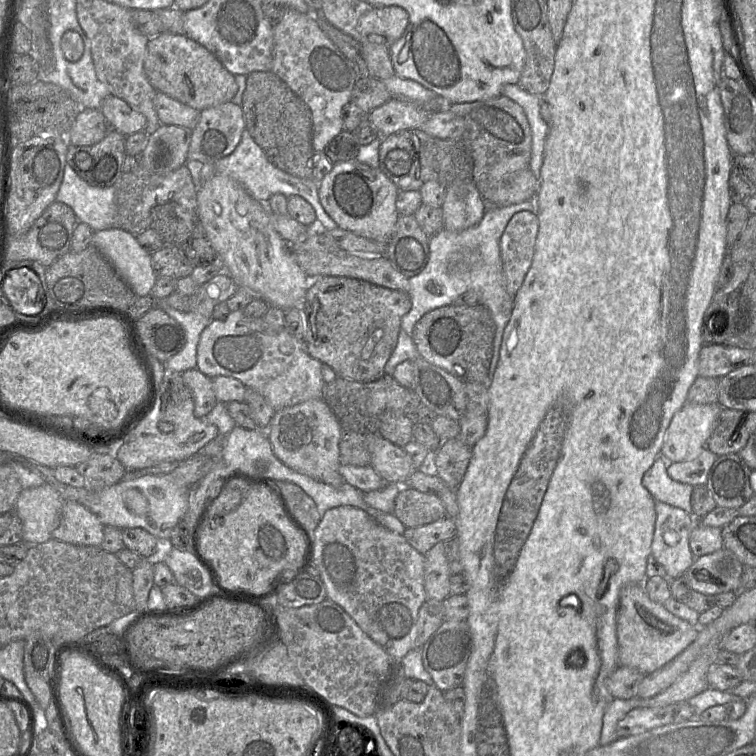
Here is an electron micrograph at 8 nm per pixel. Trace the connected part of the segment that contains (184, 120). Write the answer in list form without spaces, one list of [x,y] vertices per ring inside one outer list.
[[[156,91],[153,104],[162,125],[174,125],[193,130],[198,121],[199,111],[160,91]]]

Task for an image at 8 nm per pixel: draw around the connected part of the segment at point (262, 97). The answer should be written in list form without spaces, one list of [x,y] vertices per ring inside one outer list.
[[[254,71],[247,75],[241,108],[245,129],[267,159],[288,174],[312,179],[315,152],[312,113],[291,88],[272,71]]]

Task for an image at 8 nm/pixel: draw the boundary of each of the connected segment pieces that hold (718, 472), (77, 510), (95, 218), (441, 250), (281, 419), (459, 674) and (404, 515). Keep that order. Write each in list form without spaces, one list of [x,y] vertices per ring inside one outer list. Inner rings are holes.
[[[738,453],[717,457],[706,482],[717,506],[739,509],[754,495],[750,485],[751,471]]]
[[[65,501],[61,522],[52,532],[52,539],[78,546],[100,547],[104,539],[104,525],[84,505]]]
[[[67,164],[64,168],[63,180],[55,201],[69,206],[73,210],[78,221],[89,225],[93,232],[110,228],[119,228],[115,187],[97,188],[90,186]]]
[[[535,199],[508,206],[488,206],[483,218],[475,226],[462,231],[443,228],[430,236],[428,262],[419,274],[409,278],[408,294],[412,307],[401,321],[401,329],[412,336],[416,323],[424,314],[453,304],[461,294],[467,291],[476,292],[479,303],[490,310],[496,325],[493,343],[495,358],[492,357],[489,368],[489,377],[492,378],[498,365],[504,330],[514,305],[514,297],[508,293],[505,283],[500,240],[512,216],[520,211],[536,212]]]
[[[322,398],[277,410],[266,432],[274,455],[286,466],[333,487],[344,482],[339,473],[339,441],[343,430],[335,414]]]
[[[466,620],[444,621],[421,649],[423,665],[430,673],[435,686],[442,692],[461,686],[472,652],[472,634]]]
[[[403,486],[393,513],[406,528],[420,527],[447,517],[446,508],[437,494],[420,492]]]

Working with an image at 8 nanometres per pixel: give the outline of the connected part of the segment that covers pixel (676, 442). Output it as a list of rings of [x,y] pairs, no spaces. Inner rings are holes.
[[[687,402],[674,414],[666,430],[660,453],[672,463],[695,458],[706,446],[721,408],[718,403]]]

